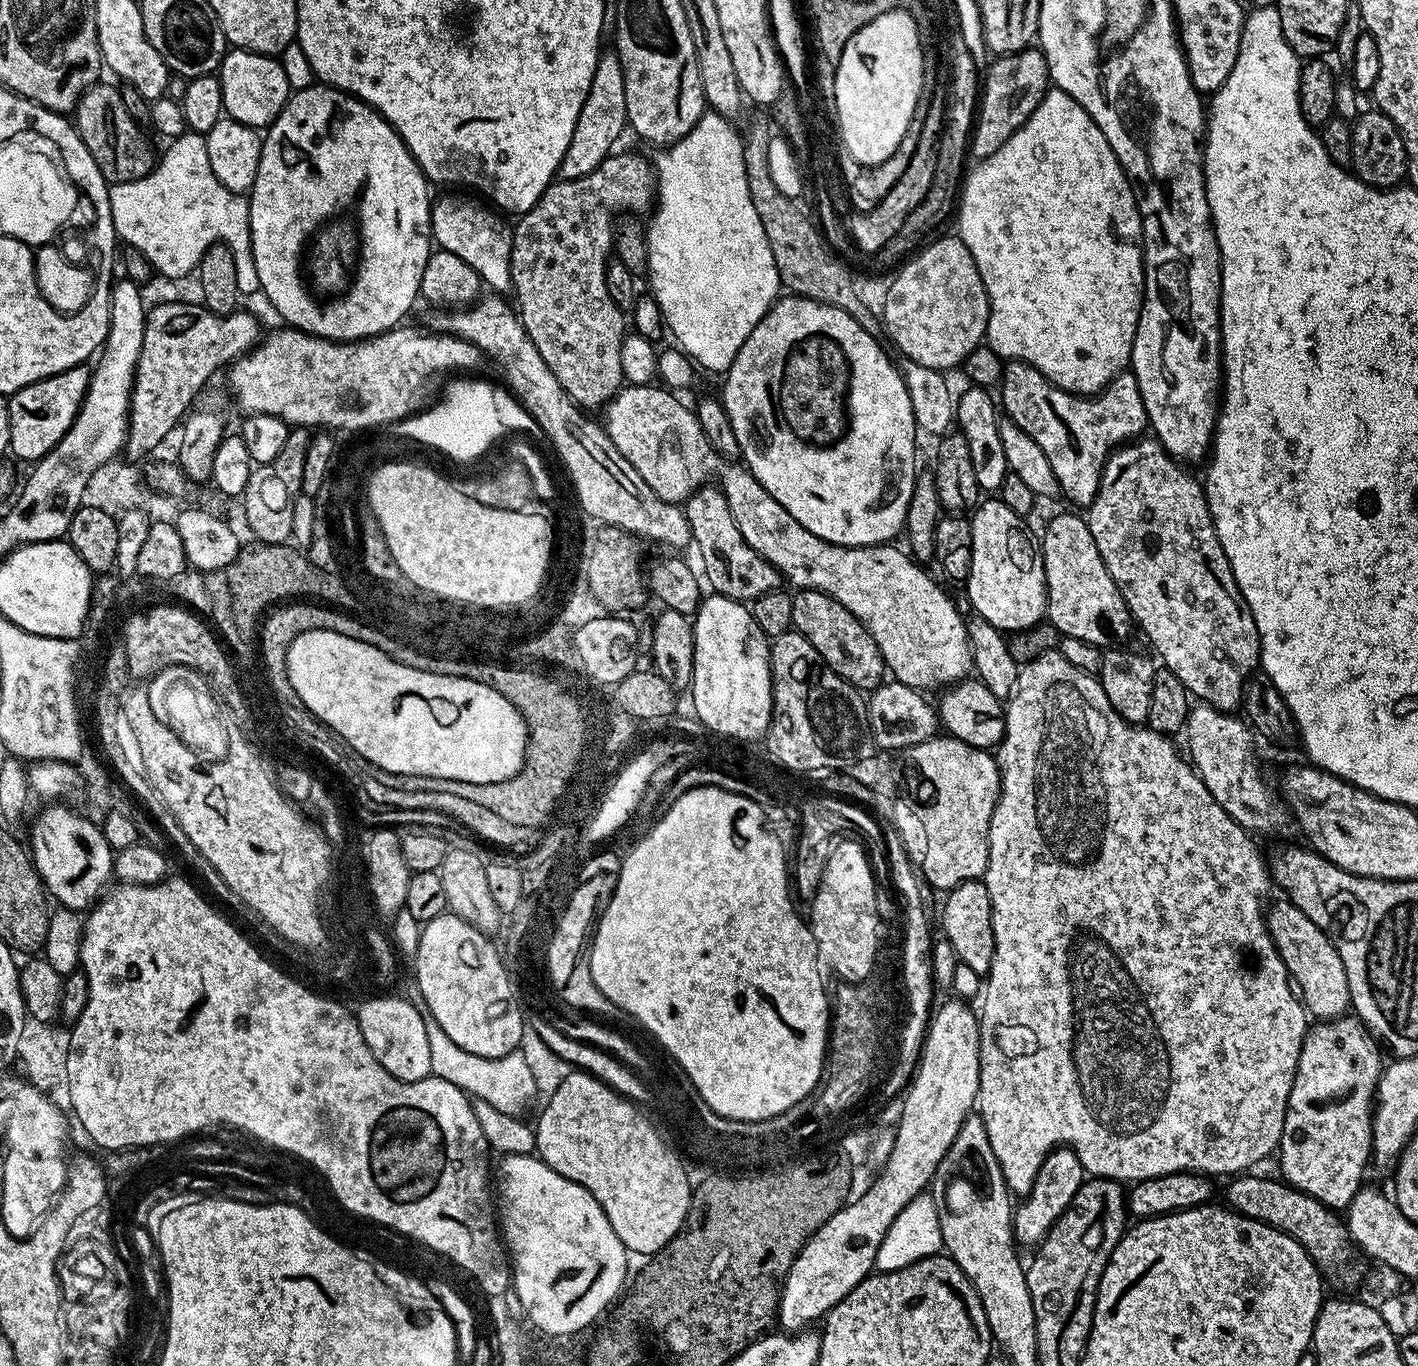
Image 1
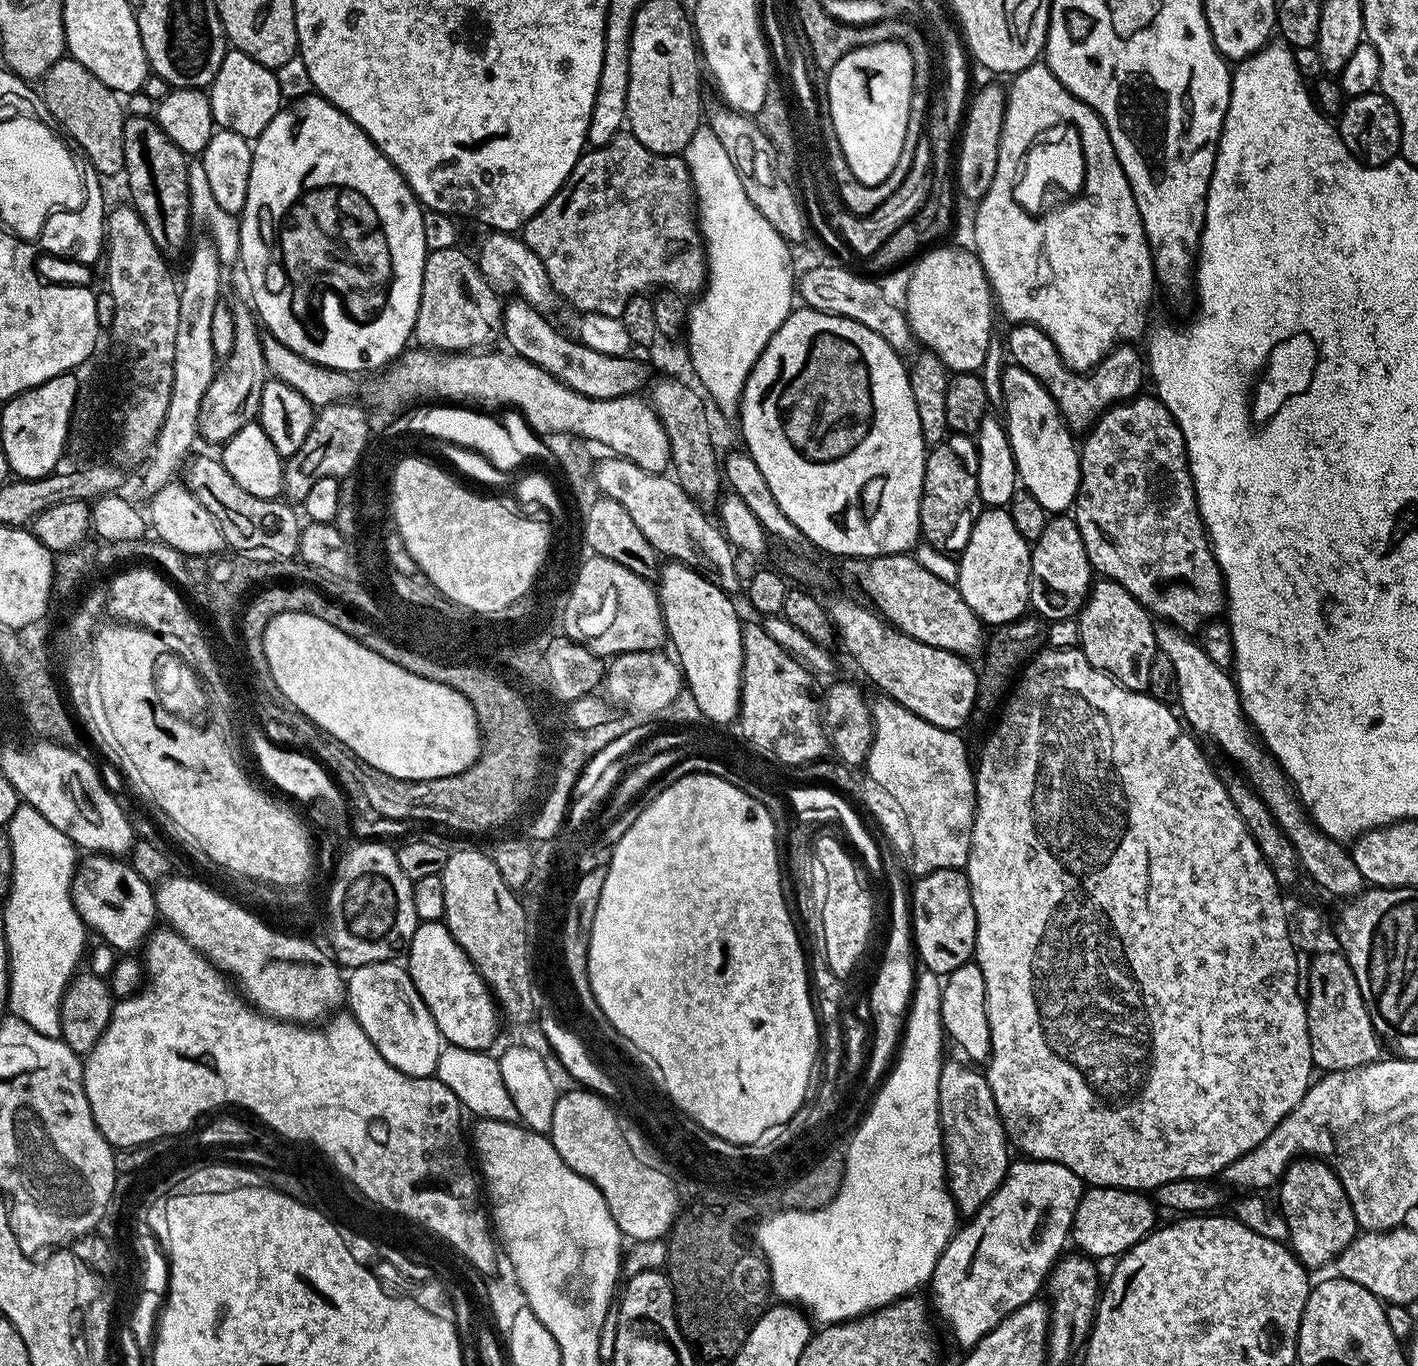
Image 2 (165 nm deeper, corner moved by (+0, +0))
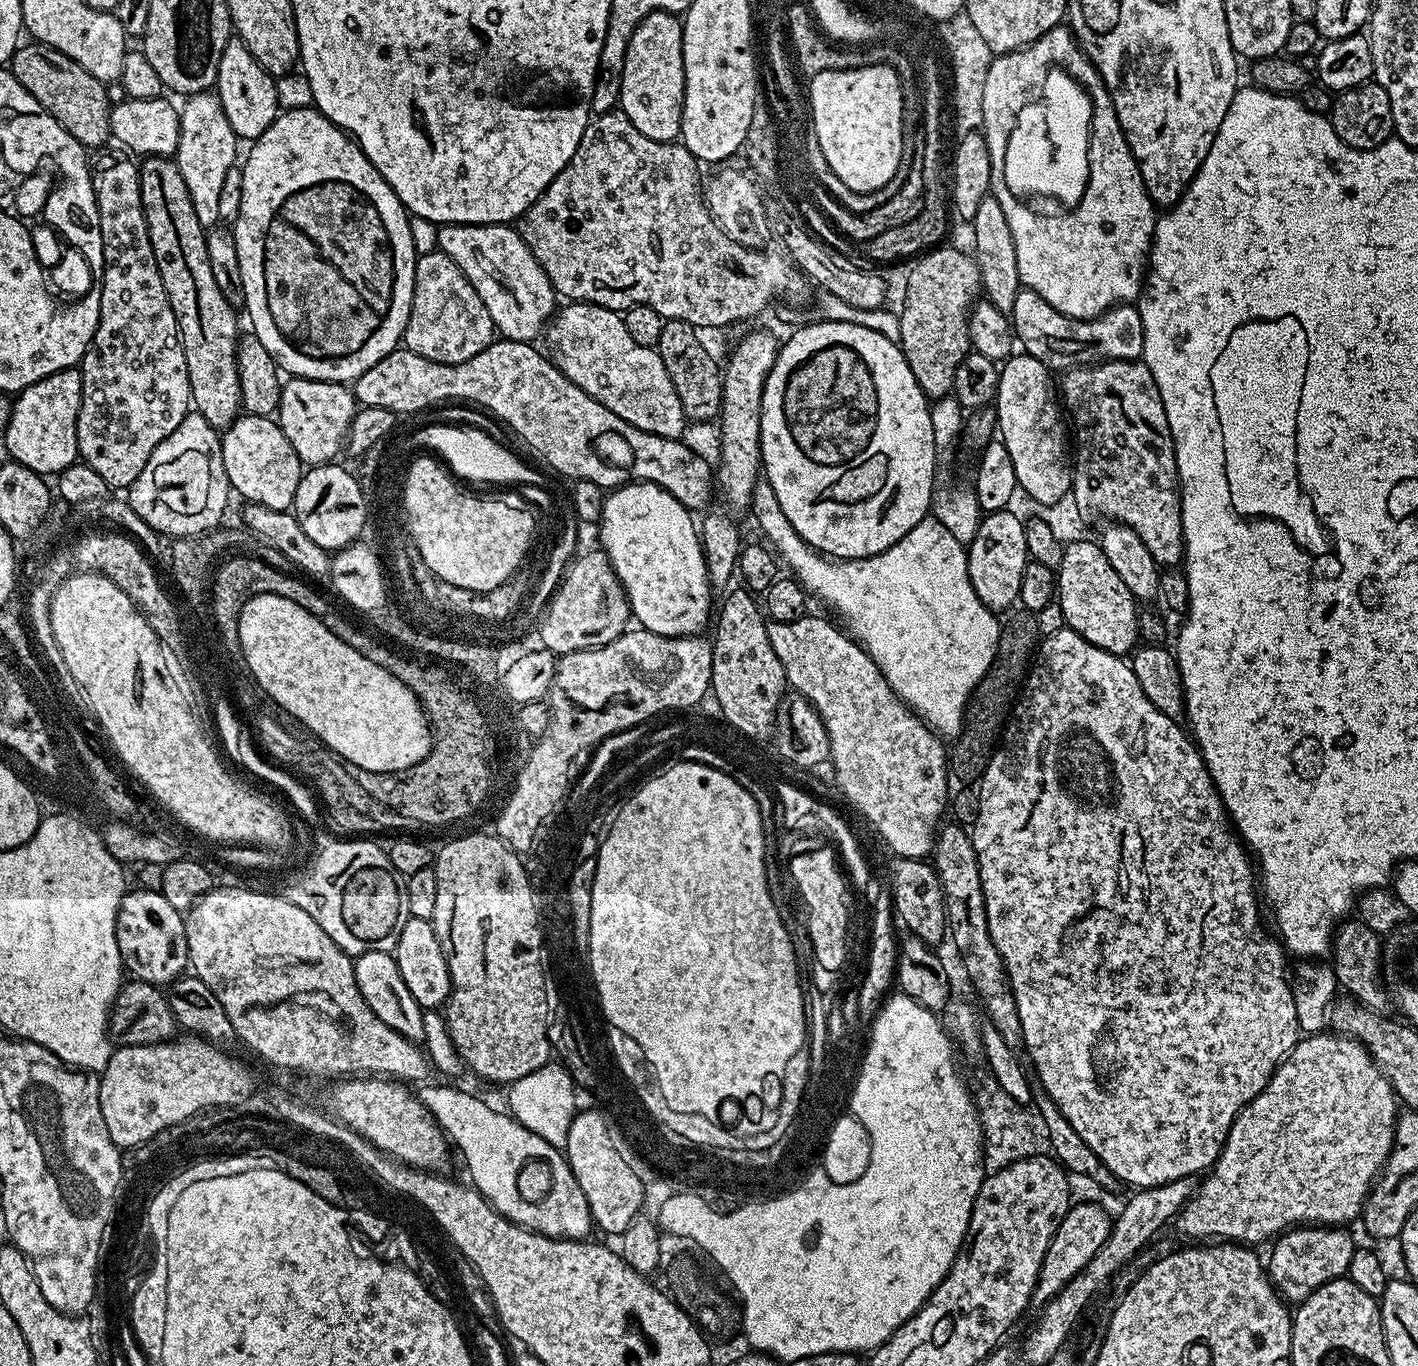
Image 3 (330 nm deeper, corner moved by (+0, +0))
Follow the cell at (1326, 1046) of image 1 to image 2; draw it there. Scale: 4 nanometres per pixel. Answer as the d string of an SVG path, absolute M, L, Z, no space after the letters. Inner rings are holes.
M1297 1158L1284 1171L1279 1188L1278 1208L1289 1227L1287 1243L1296 1257L1309 1270L1331 1265L1358 1235L1350 1198L1346 1198L1346 1190L1331 1163L1319 1158Z

